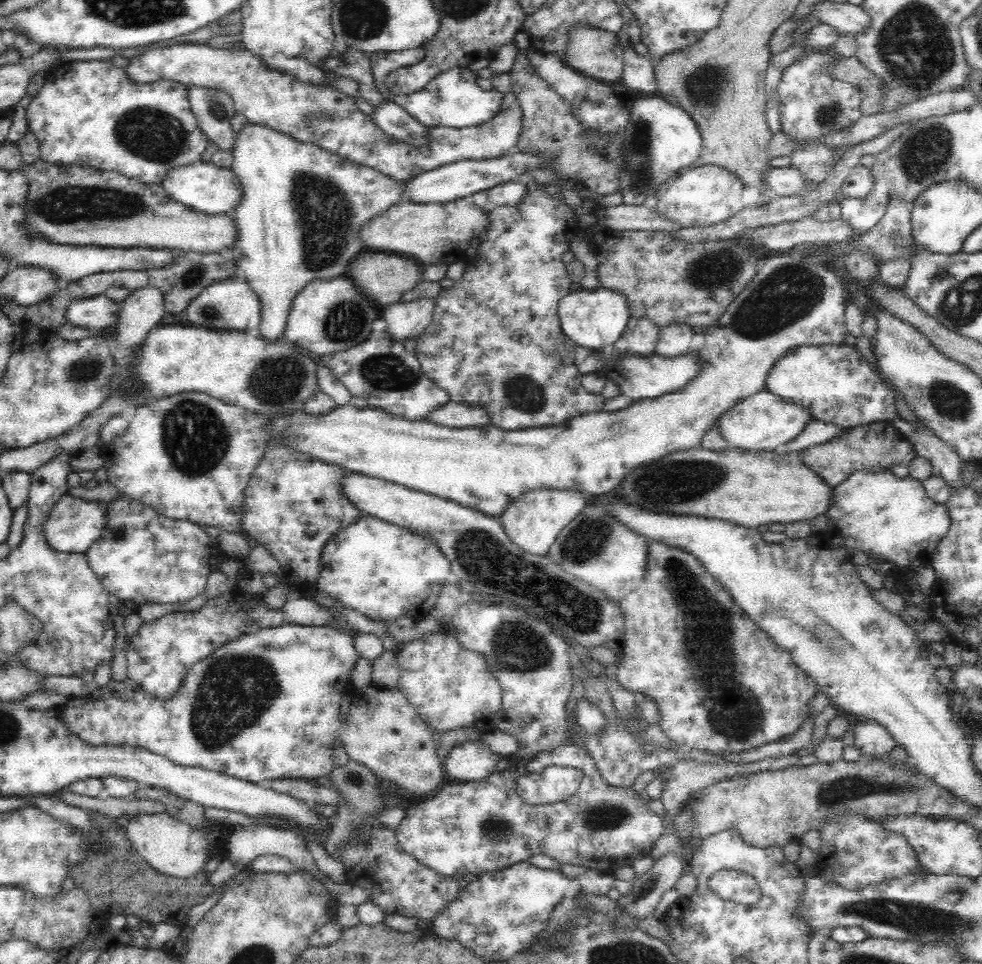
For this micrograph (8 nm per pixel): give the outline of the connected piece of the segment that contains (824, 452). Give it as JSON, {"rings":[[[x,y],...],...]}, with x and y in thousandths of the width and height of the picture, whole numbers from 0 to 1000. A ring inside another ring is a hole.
{"rings":[[[906,437],[888,438],[859,445],[853,454],[847,453],[843,459],[827,462],[825,465],[814,468],[815,477],[847,507],[862,500],[864,494],[868,494],[869,490],[874,490],[876,487],[897,489],[908,485],[910,481],[928,485],[932,473],[929,460],[925,459]]]}

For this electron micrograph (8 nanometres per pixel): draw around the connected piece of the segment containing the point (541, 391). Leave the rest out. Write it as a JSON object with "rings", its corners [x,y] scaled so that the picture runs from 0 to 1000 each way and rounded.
{"rings":[[[539,184],[537,188],[537,198],[532,210],[527,214],[509,214],[498,220],[500,227],[499,240],[489,247],[487,255],[486,270],[483,276],[479,276],[470,290],[456,300],[450,299],[443,308],[444,317],[442,326],[436,340],[432,342],[429,349],[423,352],[424,362],[422,364],[428,377],[430,386],[440,393],[444,400],[456,408],[457,415],[463,418],[475,418],[483,422],[495,422],[499,427],[499,440],[504,443],[516,446],[536,446],[536,444],[568,442],[576,436],[582,436],[595,429],[607,428],[613,426],[616,413],[612,409],[601,409],[592,397],[593,389],[589,385],[588,374],[586,372],[587,358],[579,354],[578,350],[572,344],[568,318],[571,309],[580,305],[587,297],[578,287],[577,278],[572,271],[572,263],[580,258],[580,242],[582,240],[582,217],[574,209],[564,205],[554,198],[543,185]]]}

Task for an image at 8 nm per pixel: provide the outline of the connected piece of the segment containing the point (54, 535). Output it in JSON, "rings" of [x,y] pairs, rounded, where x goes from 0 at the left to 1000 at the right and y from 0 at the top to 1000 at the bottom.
{"rings":[[[67,512],[59,519],[43,546],[43,553],[47,562],[61,574],[85,575],[98,562],[108,548],[108,521],[78,519]]]}

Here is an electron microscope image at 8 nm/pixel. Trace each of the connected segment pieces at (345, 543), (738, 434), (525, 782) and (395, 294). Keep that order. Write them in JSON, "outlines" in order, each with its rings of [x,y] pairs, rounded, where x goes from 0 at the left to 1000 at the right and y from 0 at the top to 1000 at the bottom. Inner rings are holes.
{"outlines":[[[[371,532],[360,544],[348,548],[332,562],[326,577],[326,586],[328,593],[322,602],[325,614],[341,620],[350,630],[363,633],[376,642],[393,645],[401,645],[407,639],[418,639],[425,643],[436,637],[454,606],[455,598],[460,595],[458,582],[437,556],[418,552]]],[[[782,405],[758,413],[733,432],[730,442],[742,465],[760,468],[794,468],[798,461],[809,456],[827,436],[823,422],[802,417]]],[[[559,799],[534,803],[525,811],[525,823],[538,835],[558,835],[576,830],[594,809],[591,799]]],[[[372,259],[364,265],[355,280],[352,286],[358,288],[357,293],[365,297],[365,300],[369,301],[377,311],[383,311],[389,317],[405,314],[407,308],[428,295],[431,288],[430,279],[424,272],[397,261]]]]}

